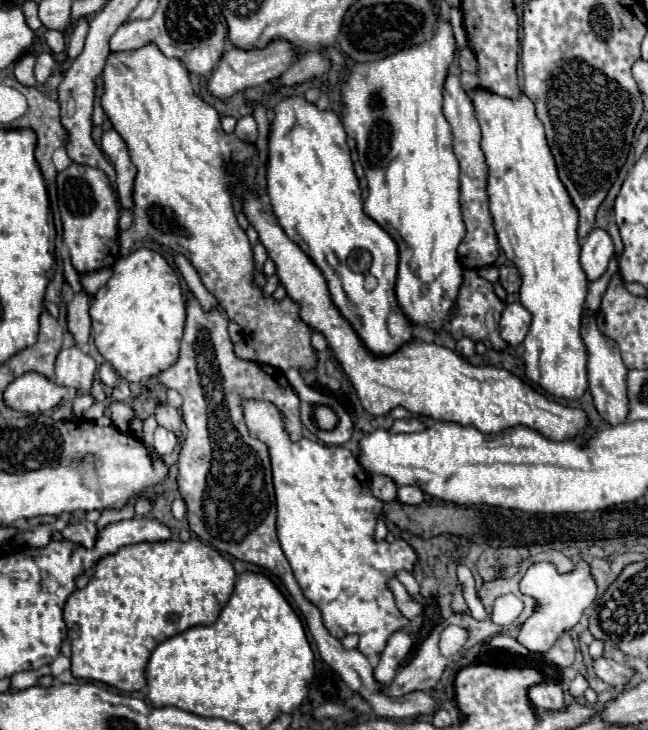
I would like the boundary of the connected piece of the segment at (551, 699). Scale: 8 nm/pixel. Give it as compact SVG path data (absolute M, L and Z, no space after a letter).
M540 683L528 689L528 697L536 709L542 711L564 711L564 693L562 687L556 683Z

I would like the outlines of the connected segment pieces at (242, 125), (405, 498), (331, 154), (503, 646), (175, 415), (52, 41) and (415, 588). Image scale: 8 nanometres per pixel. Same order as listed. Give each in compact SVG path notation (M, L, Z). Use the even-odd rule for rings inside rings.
M246 115L242 119L238 119L238 125L236 125L236 131L234 135L246 143L256 143L258 139L258 127L256 127L256 121L252 115Z
M400 487L398 489L398 501L408 503L408 505L420 505L424 501L424 493L418 487Z
M300 95L286 97L274 105L274 119L268 135L266 193L280 227L322 269L332 301L352 323L362 343L376 355L390 355L400 349L400 345L410 341L412 325L400 311L394 295L398 247L396 241L362 211L360 185L350 159L346 131L334 111L320 111L314 103L308 103ZM368 273L378 279L378 287L374 291L364 289L364 279Z
M494 635L492 639L490 639L490 647L494 647L494 649L500 649L500 651L504 651L504 653L510 653L510 655L522 655L522 657L526 657L526 655L530 655L530 651L524 647L524 645L520 645L514 637L510 637L510 635Z
M156 403L156 413L154 413L156 421L160 427L166 427L166 429L172 429L174 433L180 435L180 423L182 423L182 417L180 417L180 411L168 403Z
M48 29L44 37L46 37L46 43L48 43L48 47L50 47L54 53L60 53L60 51L64 51L64 35L62 35L60 31Z
M400 571L400 573L397 573L396 577L405 586L412 597L419 594L419 584L411 573Z

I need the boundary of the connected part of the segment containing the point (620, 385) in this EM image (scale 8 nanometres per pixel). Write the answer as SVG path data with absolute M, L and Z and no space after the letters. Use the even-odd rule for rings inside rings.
M600 315L584 317L584 321L582 321L582 339L588 349L588 389L592 393L592 399L594 399L594 405L596 405L600 417L608 425L620 425L620 423L628 421L628 409L630 409L628 389L626 389L628 369L620 359L618 345L598 331L598 321L600 321Z

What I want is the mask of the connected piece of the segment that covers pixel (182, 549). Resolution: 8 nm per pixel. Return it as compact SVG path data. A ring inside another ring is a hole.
M194 537L188 541L168 539L126 545L118 553L100 559L90 583L82 591L74 591L64 607L68 639L72 641L72 675L102 681L120 691L140 691L146 687L144 671L156 645L194 625L212 625L226 607L234 581L236 573L232 563Z

